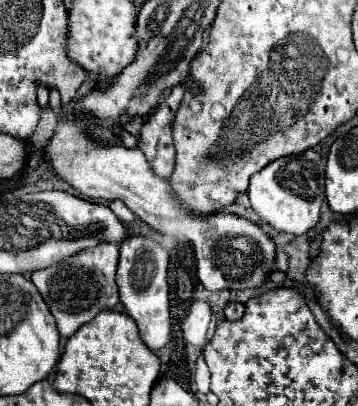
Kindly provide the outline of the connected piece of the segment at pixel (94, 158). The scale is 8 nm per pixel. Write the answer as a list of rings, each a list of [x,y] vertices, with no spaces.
[[[49,91],[49,105],[58,117],[58,125],[50,141],[38,153],[48,165],[52,165],[52,173],[84,197],[106,201],[120,199],[156,233],[170,235],[180,243],[190,243],[196,249],[198,279],[208,291],[256,289],[268,281],[272,271],[276,271],[276,245],[256,223],[222,211],[196,215],[184,209],[174,195],[170,181],[152,171],[138,147],[126,149],[122,145],[96,145],[74,117],[62,113],[60,95],[56,91]]]

